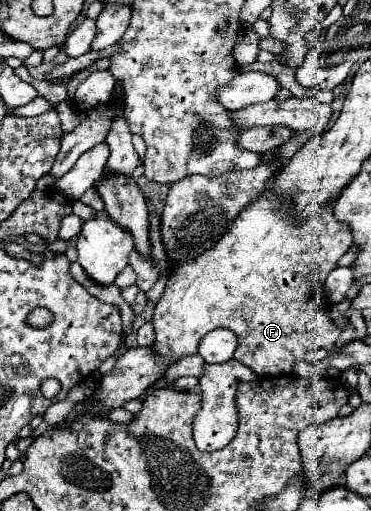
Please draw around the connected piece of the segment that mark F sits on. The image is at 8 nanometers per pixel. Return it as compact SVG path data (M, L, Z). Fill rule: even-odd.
M266 190L256 202L252 202L230 234L220 238L220 244L212 252L204 252L200 260L174 268L168 276L168 286L158 300L152 316L154 326L154 350L164 358L164 364L172 366L178 360L196 354L204 334L216 328L228 328L238 336L238 348L234 360L242 362L258 376L284 376L292 372L296 360L302 360L310 350L318 348L318 340L336 326L328 320L328 296L324 294L326 276L336 268L336 262L348 252L352 236L344 224L332 218L332 204L328 204L320 218L300 222L294 218L290 204L280 202L274 192Z

